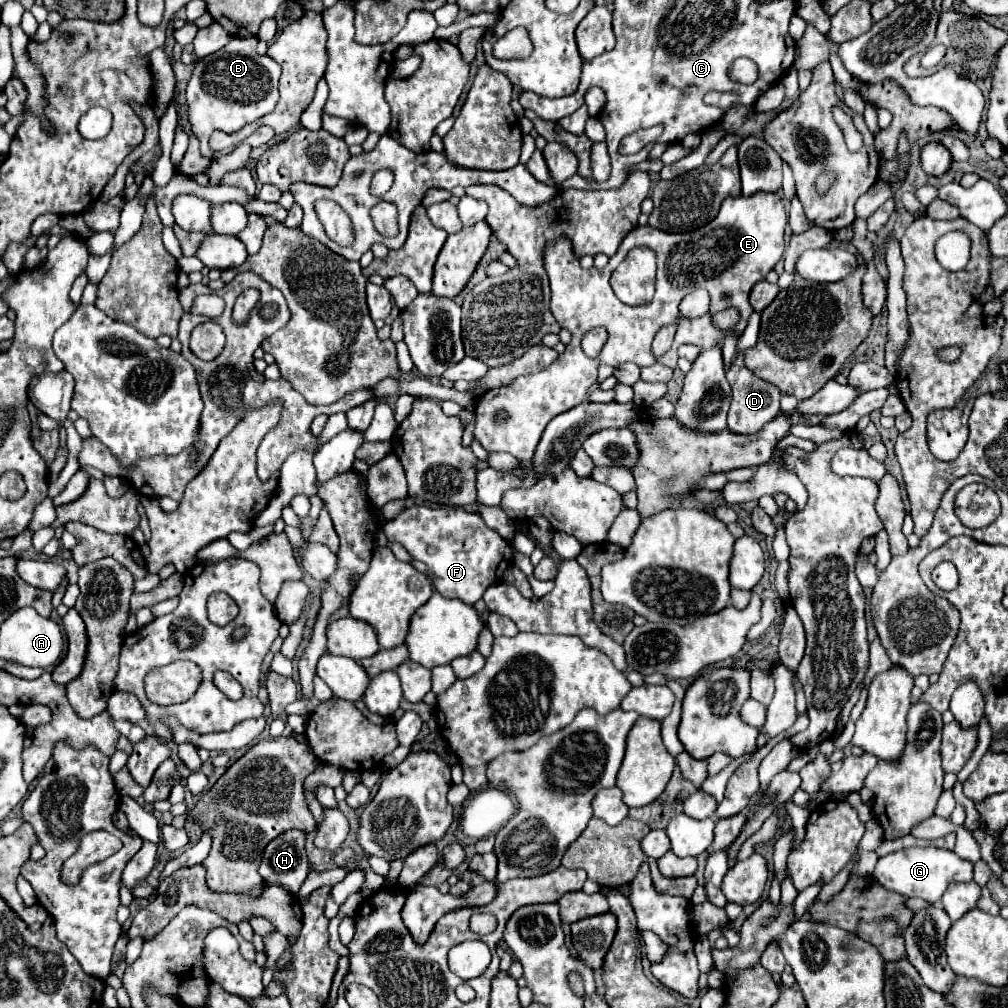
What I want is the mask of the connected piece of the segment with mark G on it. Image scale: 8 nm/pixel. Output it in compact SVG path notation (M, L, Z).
M912 847L912 849L904 849L904 851L890 853L886 857L880 857L872 877L878 883L882 883L886 889L896 891L900 895L920 897L920 899L926 899L928 903L938 903L948 883L972 881L972 863L960 859L954 851L948 851L948 849Z

